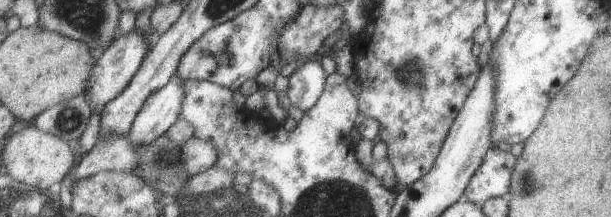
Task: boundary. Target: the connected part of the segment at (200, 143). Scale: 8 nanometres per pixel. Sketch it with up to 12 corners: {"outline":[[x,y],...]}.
{"outline":[[194,136],[182,145],[180,166],[192,177],[215,166],[218,150]]}

